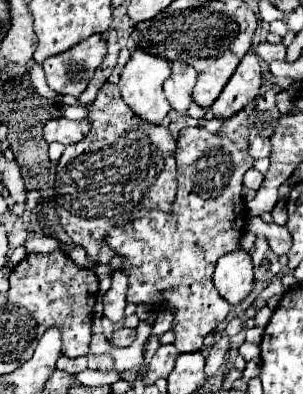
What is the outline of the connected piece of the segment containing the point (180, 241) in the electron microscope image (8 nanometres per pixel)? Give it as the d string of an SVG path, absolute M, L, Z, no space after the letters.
M251 101L237 117L223 123L219 133L209 133L205 127L185 127L177 137L177 195L171 211L149 211L141 219L109 231L107 245L117 253L127 257L123 269L129 277L127 301L141 305L169 305L173 307L173 335L179 353L201 351L203 339L227 317L229 303L219 295L213 285L215 263L221 255L239 249L239 239L243 233L243 223L247 219L245 203L241 199L241 183L247 169L253 167L253 157L247 153L247 115L253 111L255 101Z

